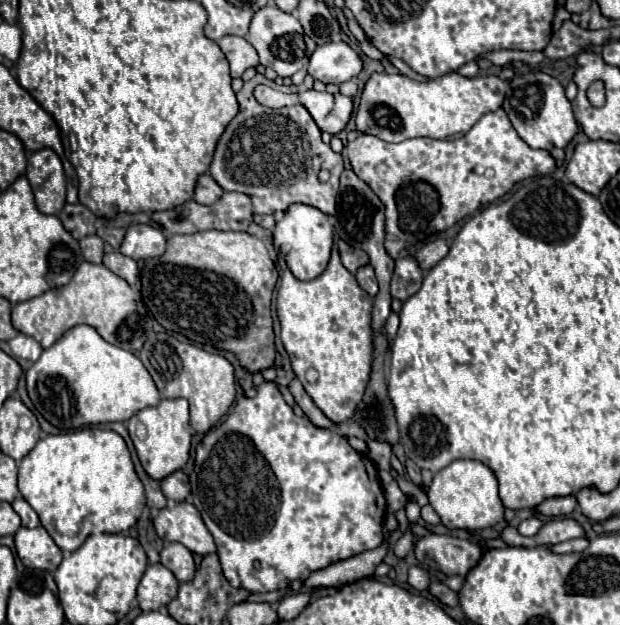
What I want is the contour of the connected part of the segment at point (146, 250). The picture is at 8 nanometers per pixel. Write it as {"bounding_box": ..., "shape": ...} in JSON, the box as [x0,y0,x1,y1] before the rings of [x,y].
{"bounding_box":[121,224,165,260],"shape":[[[131,224],[121,242],[121,252],[135,260],[147,260],[165,252],[165,234],[149,224]]]}

